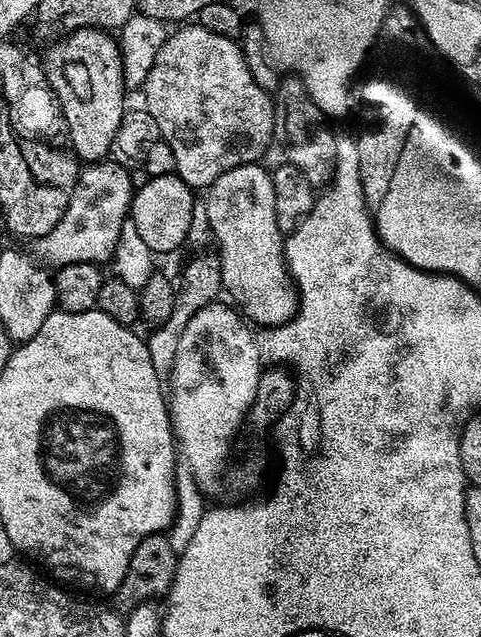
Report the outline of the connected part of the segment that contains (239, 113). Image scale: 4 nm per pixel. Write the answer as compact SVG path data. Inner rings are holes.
M191 26L176 27L179 29L176 32L174 29L168 35L166 42L161 46L161 50L153 62L153 68L149 70L147 80L143 83L141 95L147 99L147 103L145 103L146 112L156 119L162 143L167 143L167 148L171 151L172 158L175 159L174 171L192 190L199 190L199 188L200 190L206 190L210 188L212 182L218 176L225 174L225 170L233 170L242 164L253 164L264 159L262 157L263 151L269 146L272 147L275 139L275 105L273 103L272 93L267 92L261 86L257 86L257 82L253 78L253 74L243 57L243 49L236 41L198 26L192 26L192 28L187 27Z

